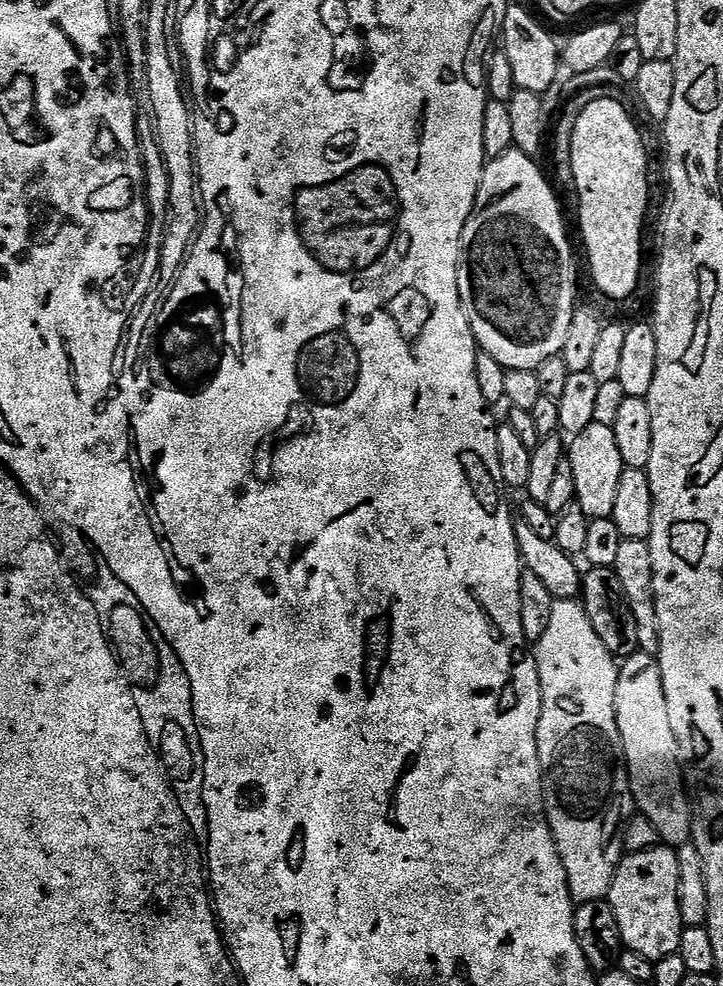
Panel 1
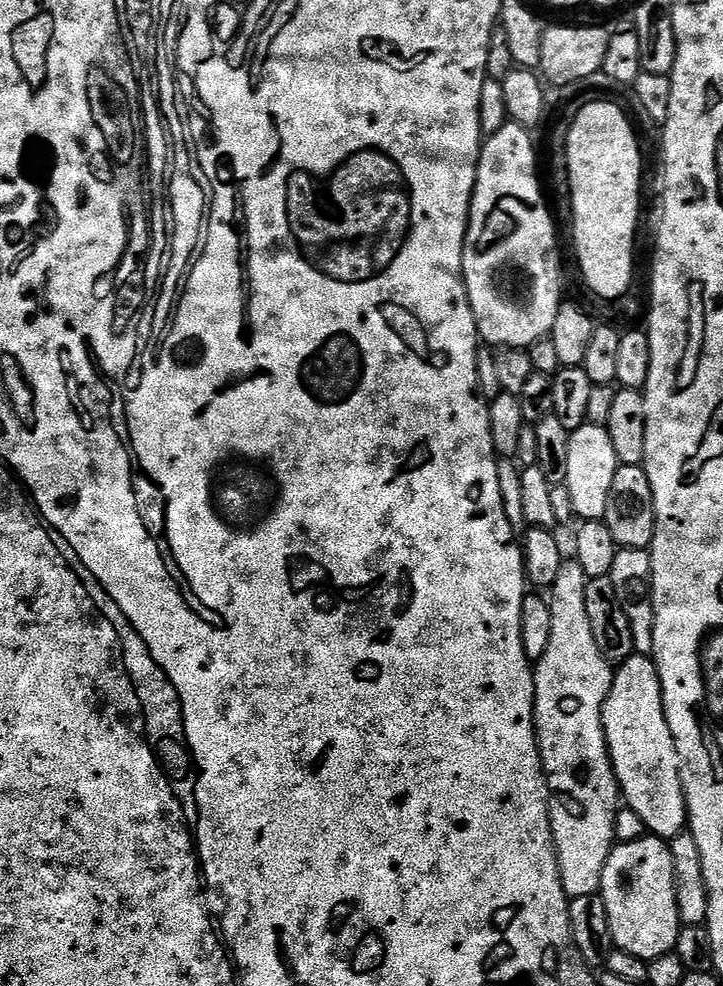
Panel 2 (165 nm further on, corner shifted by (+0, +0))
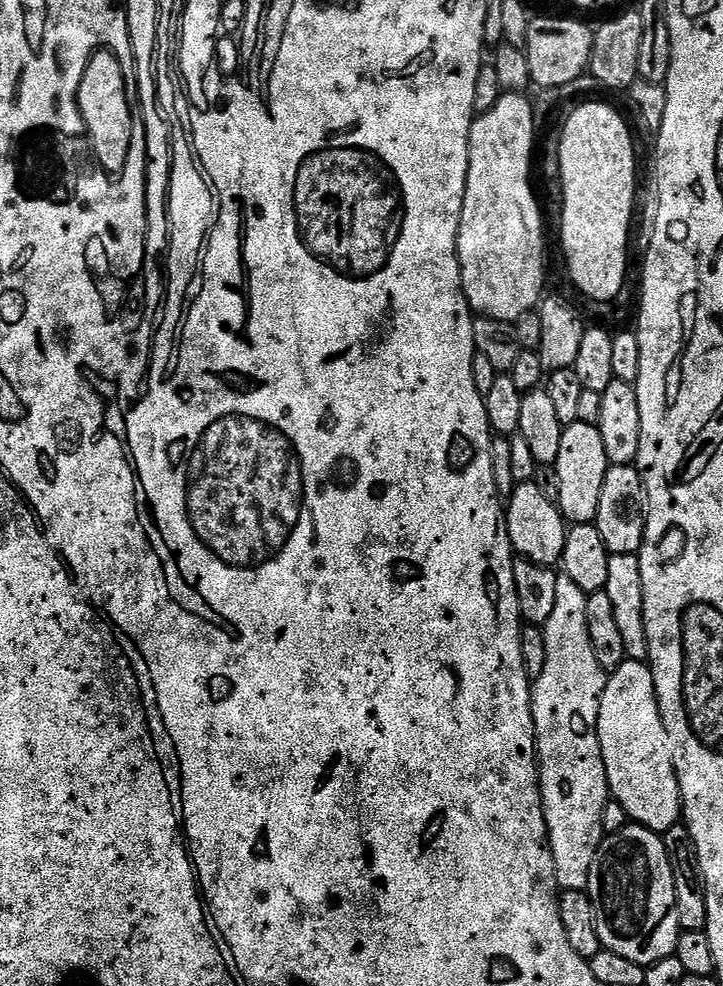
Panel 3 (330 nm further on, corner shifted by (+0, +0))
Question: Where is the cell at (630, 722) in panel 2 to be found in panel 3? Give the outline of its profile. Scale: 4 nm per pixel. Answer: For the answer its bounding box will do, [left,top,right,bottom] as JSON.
[598,659,681,834]

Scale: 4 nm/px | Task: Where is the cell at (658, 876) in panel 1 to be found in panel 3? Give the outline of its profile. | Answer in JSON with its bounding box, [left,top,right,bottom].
[586,822,682,966]

